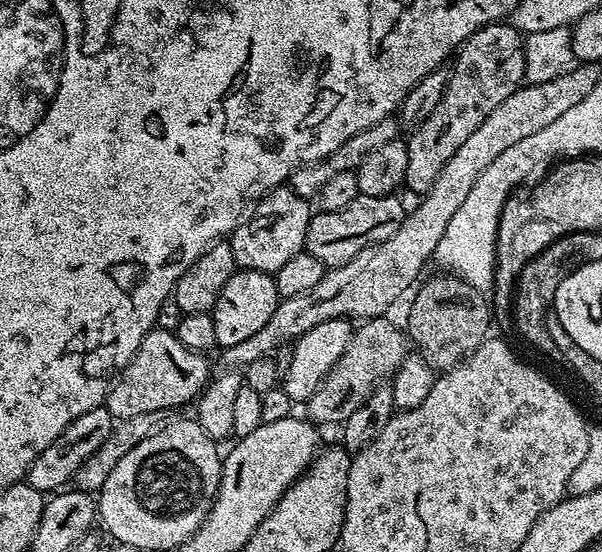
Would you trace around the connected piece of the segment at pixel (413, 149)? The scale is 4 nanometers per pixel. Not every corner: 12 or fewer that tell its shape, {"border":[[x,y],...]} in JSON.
{"border":[[487,24],[445,98],[406,137],[406,187],[430,192],[461,142],[525,80],[524,33]]}

